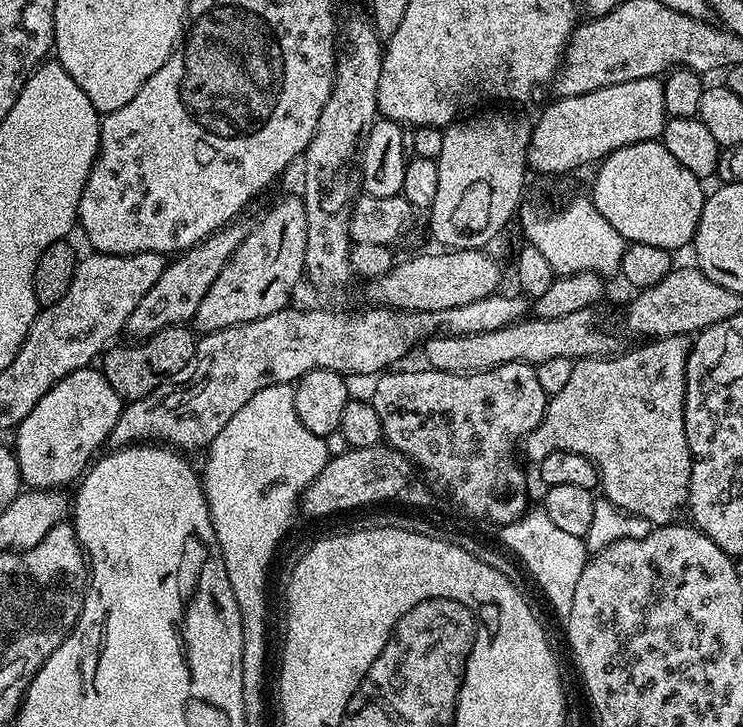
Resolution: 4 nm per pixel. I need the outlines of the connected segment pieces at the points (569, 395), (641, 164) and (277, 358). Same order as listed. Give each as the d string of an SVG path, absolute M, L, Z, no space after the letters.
M666 336L641 344L644 344L641 348L636 348L633 352L626 353L625 356L616 356L617 354L609 355L607 358L590 356L575 361L570 370L570 378L566 381L565 388L558 390L558 394L550 397L542 422L529 436L524 437L522 452L525 452L532 459L532 462L538 462L542 458L546 458L546 454L554 454L555 452L573 452L574 454L582 454L586 458L590 458L590 462L596 464L596 469L600 475L598 488L599 491L604 491L601 492L603 499L609 500L611 504L618 506L624 512L646 518L653 526L663 526L673 523L679 517L676 515L682 512L682 509L688 503L692 459L690 458L690 446L686 442L684 395L686 394L686 362L692 349L692 340L686 336Z
M647 140L631 144L625 148L619 148L609 156L599 161L596 172L596 181L592 184L590 199L592 204L622 234L625 242L645 244L646 246L662 246L669 250L684 248L693 243L696 235L696 227L700 221L700 215L704 209L706 191L702 185L701 177L690 174L686 166L682 166L674 159L674 154L666 150L666 146L660 140Z
M498 291L467 306L433 312L402 312L368 306L361 316L289 306L254 322L205 332L196 342L196 380L173 383L146 394L146 398L125 403L107 443L117 449L129 444L159 442L188 454L195 448L207 449L214 438L218 438L222 426L226 426L226 422L230 422L230 418L234 418L234 414L238 414L238 410L266 386L292 384L310 370L319 368L375 377L391 369L395 360L402 359L416 343L417 347L430 336L473 336L493 332L529 315L529 297L504 295L503 291Z

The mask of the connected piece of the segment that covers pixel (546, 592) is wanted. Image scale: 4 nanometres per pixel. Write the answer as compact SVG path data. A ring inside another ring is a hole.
M540 506L525 512L513 524L503 525L499 532L500 540L505 544L503 547L519 561L522 568L524 563L525 570L536 579L536 584L540 587L541 594L548 599L549 606L560 618L567 618L570 606L574 603L574 589L578 586L578 578L582 578L582 570L590 559L587 543L581 537L554 526L554 522L550 522Z

